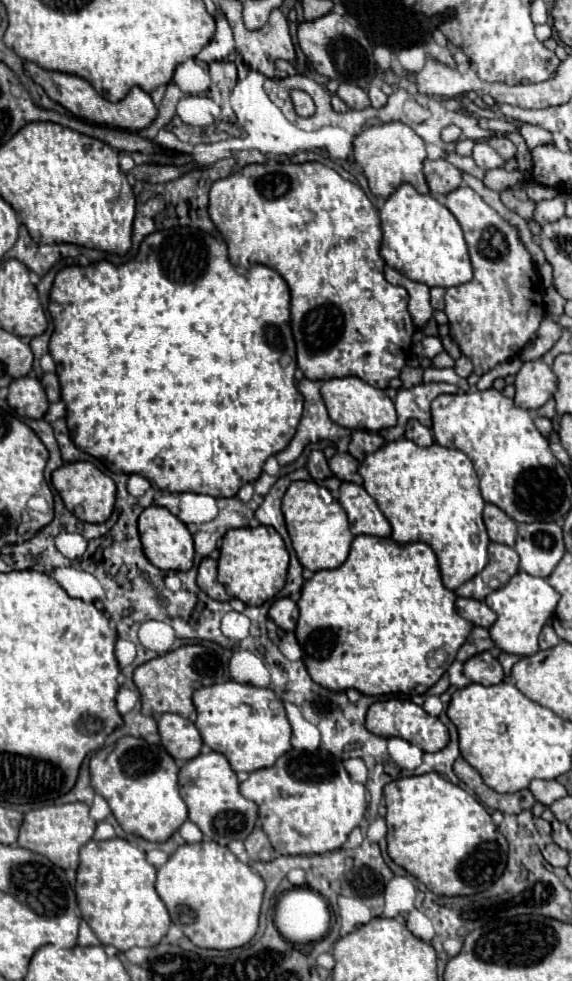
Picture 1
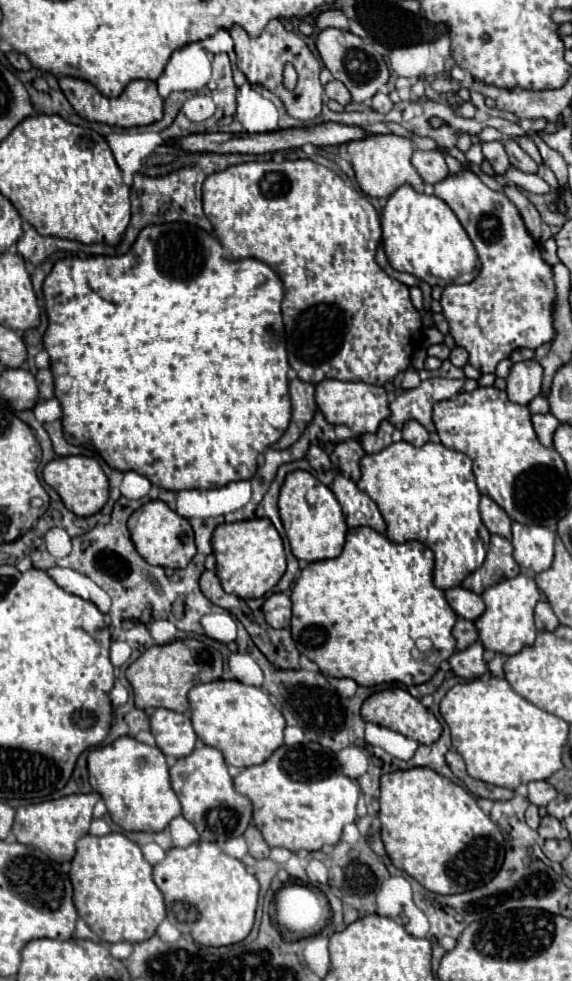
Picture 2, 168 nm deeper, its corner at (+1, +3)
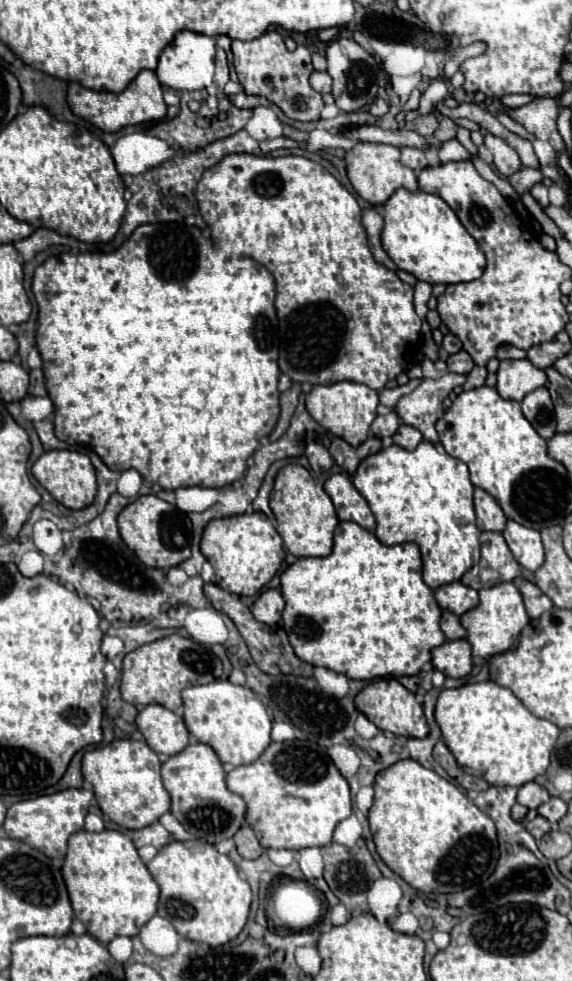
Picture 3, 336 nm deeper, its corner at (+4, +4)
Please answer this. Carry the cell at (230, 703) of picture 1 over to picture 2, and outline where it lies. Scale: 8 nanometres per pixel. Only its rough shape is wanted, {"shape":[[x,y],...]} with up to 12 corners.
{"shape":[[199,683],[197,737],[227,765],[261,765],[285,719],[261,687]]}

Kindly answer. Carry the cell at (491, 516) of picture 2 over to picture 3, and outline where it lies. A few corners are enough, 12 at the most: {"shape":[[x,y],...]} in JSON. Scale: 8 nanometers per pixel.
{"shape":[[482,488],[474,490],[480,530],[502,532],[506,516]]}

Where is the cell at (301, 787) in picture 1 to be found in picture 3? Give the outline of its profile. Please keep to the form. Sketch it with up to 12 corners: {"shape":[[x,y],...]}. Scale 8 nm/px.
{"shape":[[314,742],[226,774],[264,848],[326,846],[352,814]]}

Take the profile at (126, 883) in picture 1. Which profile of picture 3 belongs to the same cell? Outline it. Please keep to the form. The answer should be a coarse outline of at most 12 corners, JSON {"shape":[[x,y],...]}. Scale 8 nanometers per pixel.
{"shape":[[118,830],[70,836],[62,876],[102,944],[136,936],[160,890],[160,848]]}

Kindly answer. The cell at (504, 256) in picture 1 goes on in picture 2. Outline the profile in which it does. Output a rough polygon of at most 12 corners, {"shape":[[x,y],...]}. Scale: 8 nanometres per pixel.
{"shape":[[473,171],[435,185],[481,261],[441,295],[479,373],[553,339],[553,269]]}

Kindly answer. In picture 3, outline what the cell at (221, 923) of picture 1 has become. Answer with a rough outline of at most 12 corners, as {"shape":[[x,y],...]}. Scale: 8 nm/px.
{"shape":[[172,840],[148,862],[158,916],[220,946],[252,890],[212,844]]}

